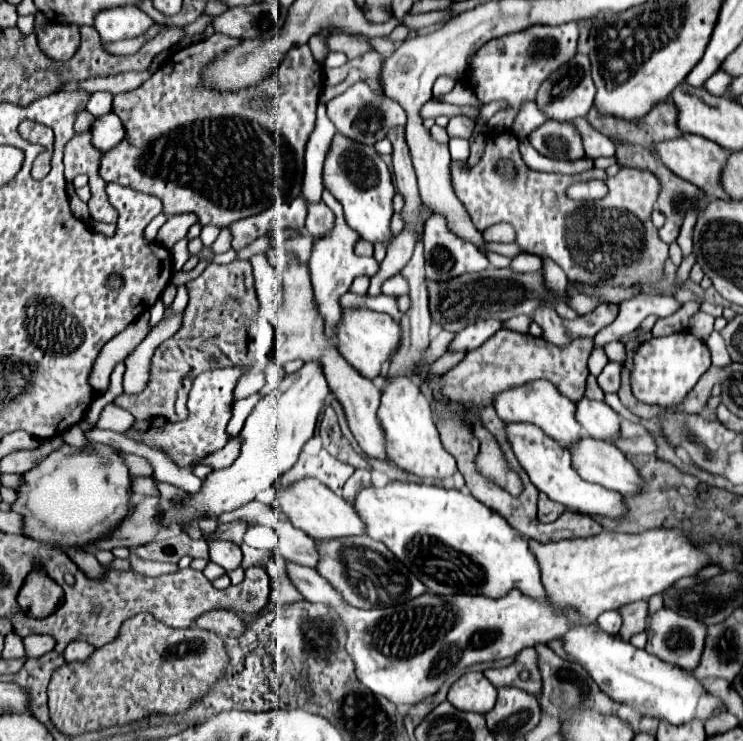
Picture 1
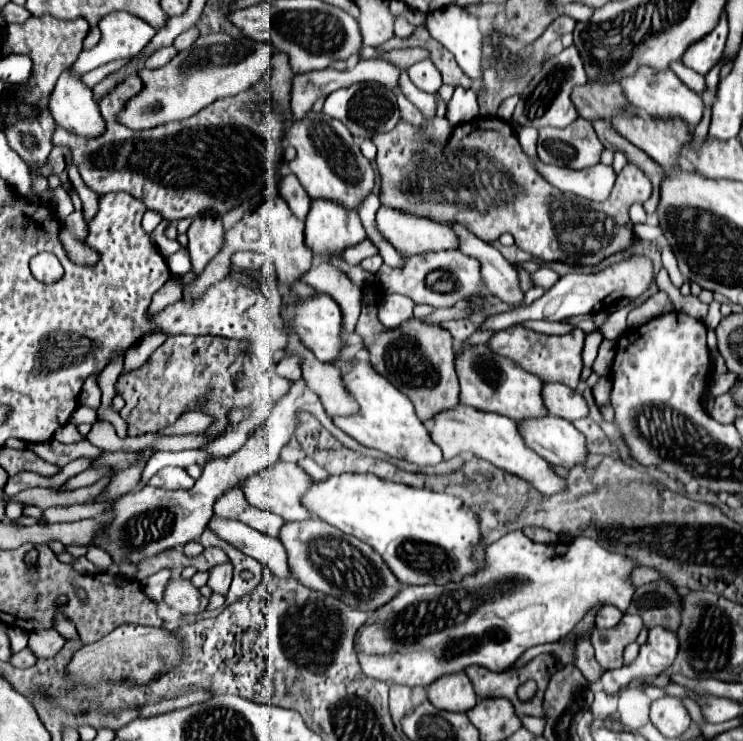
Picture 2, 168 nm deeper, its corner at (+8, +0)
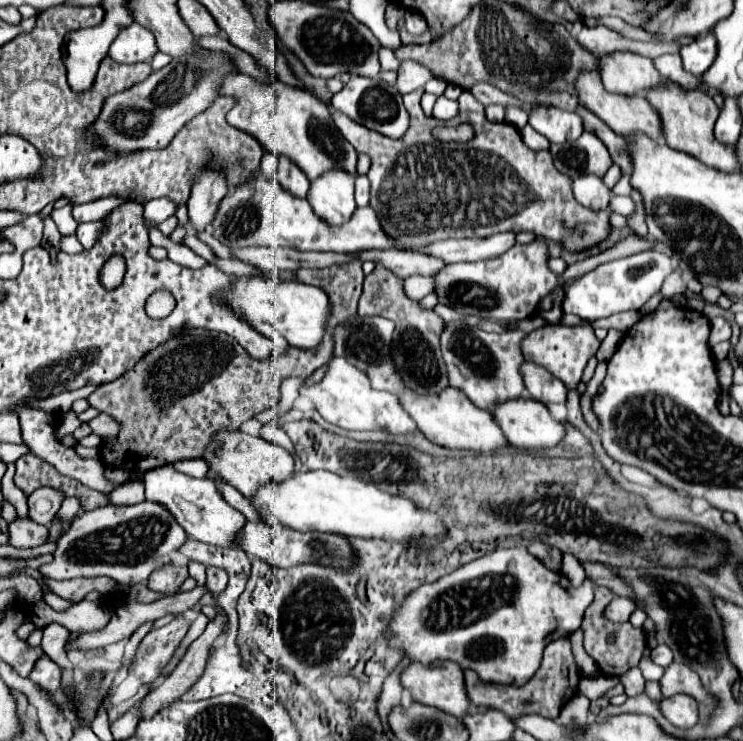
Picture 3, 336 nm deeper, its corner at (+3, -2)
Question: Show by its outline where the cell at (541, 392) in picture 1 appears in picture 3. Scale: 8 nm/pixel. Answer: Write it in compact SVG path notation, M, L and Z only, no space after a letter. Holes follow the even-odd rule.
M463 319L445 323L445 329L441 333L441 353L449 369L449 385L465 391L465 395L481 409L491 409L495 403L521 397L525 385L519 369L523 361L521 341L525 335L525 331L509 331L501 335L487 333Z

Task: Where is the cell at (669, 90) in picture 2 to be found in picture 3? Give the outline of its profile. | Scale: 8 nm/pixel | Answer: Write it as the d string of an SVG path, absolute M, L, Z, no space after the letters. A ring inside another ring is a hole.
M613 51L597 57L597 61L601 81L605 89L613 93L635 95L667 81L657 73L651 59L631 51Z

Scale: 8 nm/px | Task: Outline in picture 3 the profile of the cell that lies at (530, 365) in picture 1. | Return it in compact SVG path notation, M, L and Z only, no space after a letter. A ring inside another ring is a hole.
M581 323L581 325L547 325L543 329L537 329L529 333L523 339L523 357L525 361L537 363L545 367L551 375L561 379L567 389L575 389L577 383L581 381L583 369L587 361L597 353L599 349L599 339L593 333L591 323Z

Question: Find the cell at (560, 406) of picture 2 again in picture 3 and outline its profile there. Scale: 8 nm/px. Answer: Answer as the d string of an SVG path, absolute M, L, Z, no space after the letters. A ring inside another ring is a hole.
M523 361L521 367L523 373L523 381L525 381L525 389L531 393L533 399L541 401L541 403L565 403L565 395L567 395L567 387L561 385L561 381L553 375L547 373L547 369L533 365L531 361Z

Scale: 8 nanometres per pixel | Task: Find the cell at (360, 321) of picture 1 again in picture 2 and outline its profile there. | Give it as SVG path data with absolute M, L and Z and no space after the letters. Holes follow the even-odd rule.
M316 295L312 299L302 299L298 305L284 307L284 323L296 331L300 341L320 359L320 361L336 361L340 351L346 347L342 339L342 311L338 303L330 295Z

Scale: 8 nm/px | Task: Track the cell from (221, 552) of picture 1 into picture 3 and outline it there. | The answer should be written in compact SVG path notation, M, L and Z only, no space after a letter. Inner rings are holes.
M217 613L217 617L208 623L201 636L191 643L177 669L141 701L141 719L155 717L157 711L175 703L197 683L201 669L205 667L205 659L209 657L209 650L221 634L226 620L225 615Z

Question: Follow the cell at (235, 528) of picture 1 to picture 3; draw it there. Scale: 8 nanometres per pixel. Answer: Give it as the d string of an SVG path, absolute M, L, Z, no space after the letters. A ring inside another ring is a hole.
M207 567L207 589L211 595L221 595L227 585L227 573L219 567Z

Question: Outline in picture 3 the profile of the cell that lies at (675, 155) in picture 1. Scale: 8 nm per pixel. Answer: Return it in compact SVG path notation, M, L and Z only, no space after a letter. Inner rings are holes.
M585 71L581 73L581 77L577 77L575 81L575 89L579 95L579 101L585 109L589 109L591 113L595 113L603 123L607 123L617 135L629 135L633 131L643 131L647 133L651 139L655 141L663 141L663 133L661 133L661 119L659 113L647 103L647 99L643 95L637 97L621 97L619 93L609 93L603 83L599 73L593 71Z

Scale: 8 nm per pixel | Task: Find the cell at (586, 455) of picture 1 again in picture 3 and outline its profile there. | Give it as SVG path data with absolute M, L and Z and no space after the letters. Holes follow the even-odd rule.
M517 397L517 401L503 401L497 409L491 409L491 413L497 417L505 439L515 447L555 447L565 433L563 423L555 421L547 407L535 399Z

